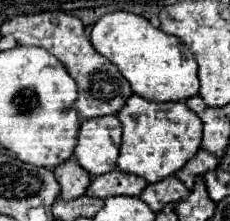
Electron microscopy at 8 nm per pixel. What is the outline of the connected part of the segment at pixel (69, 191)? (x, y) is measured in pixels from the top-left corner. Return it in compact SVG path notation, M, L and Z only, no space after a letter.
M74 158L66 160L66 164L60 164L58 168L52 170L60 188L62 188L62 198L64 200L72 200L72 198L78 198L82 194L86 194L86 188L92 180L92 176L82 168L78 166L78 162Z

